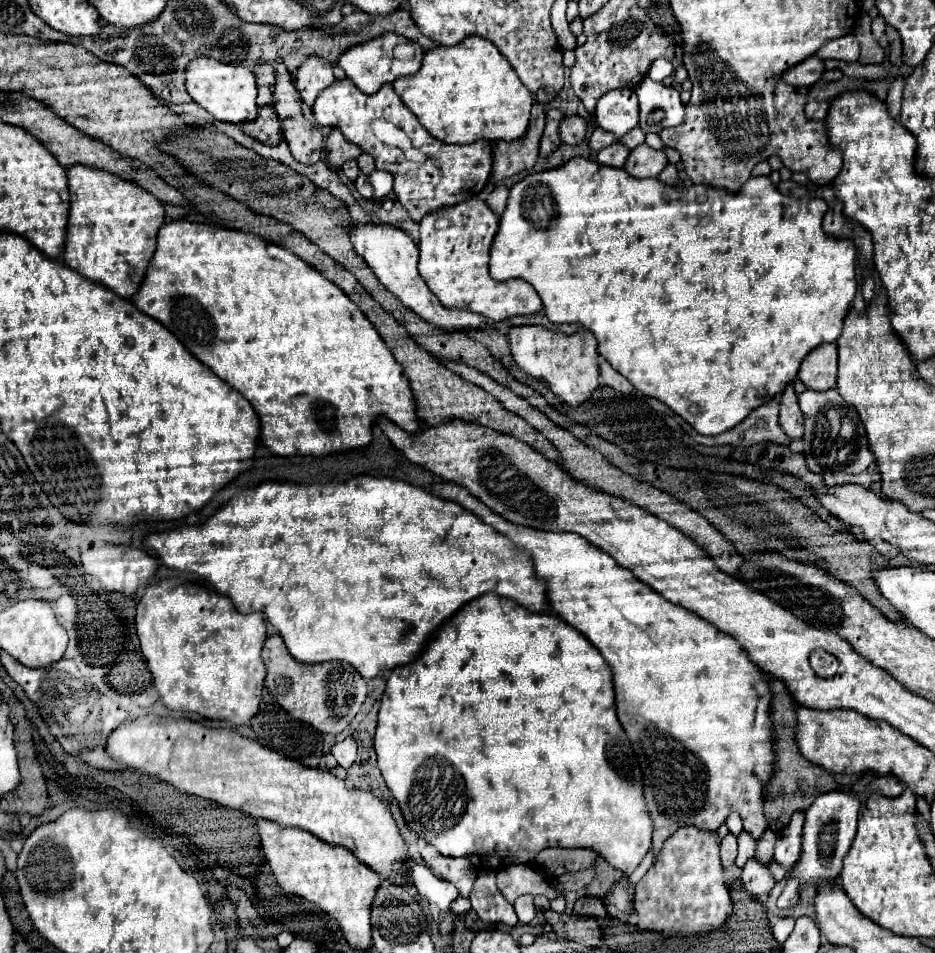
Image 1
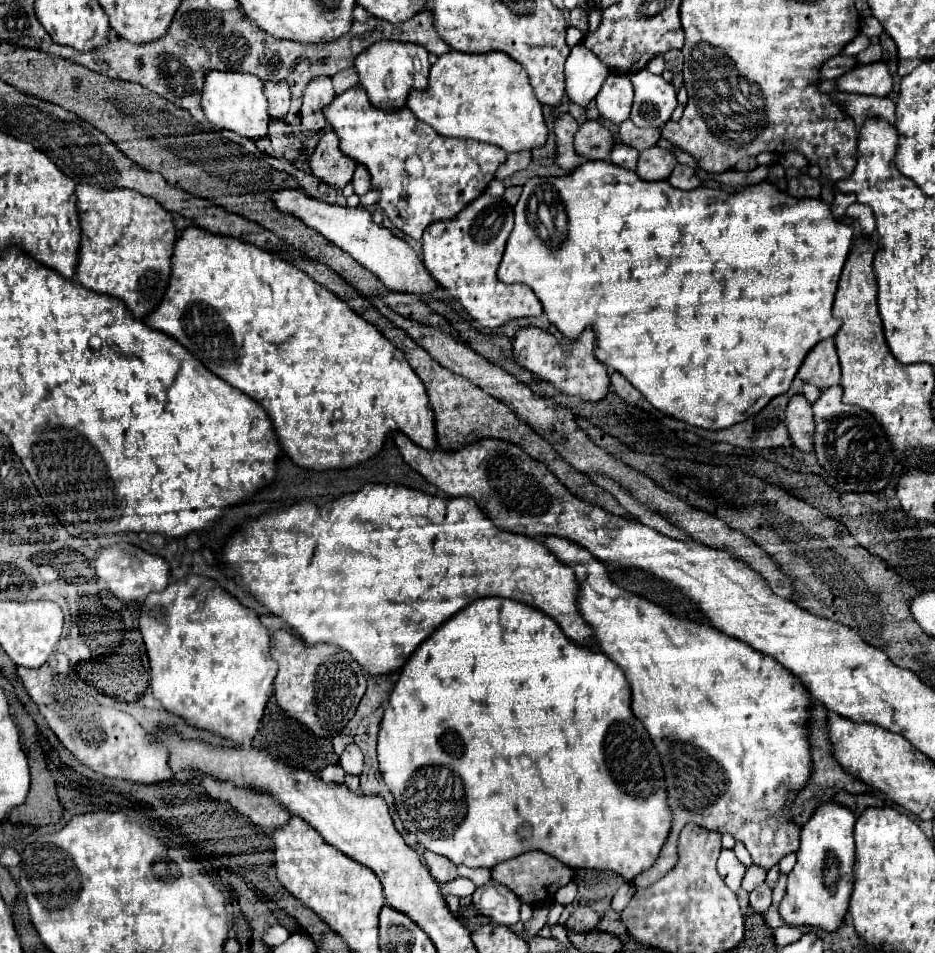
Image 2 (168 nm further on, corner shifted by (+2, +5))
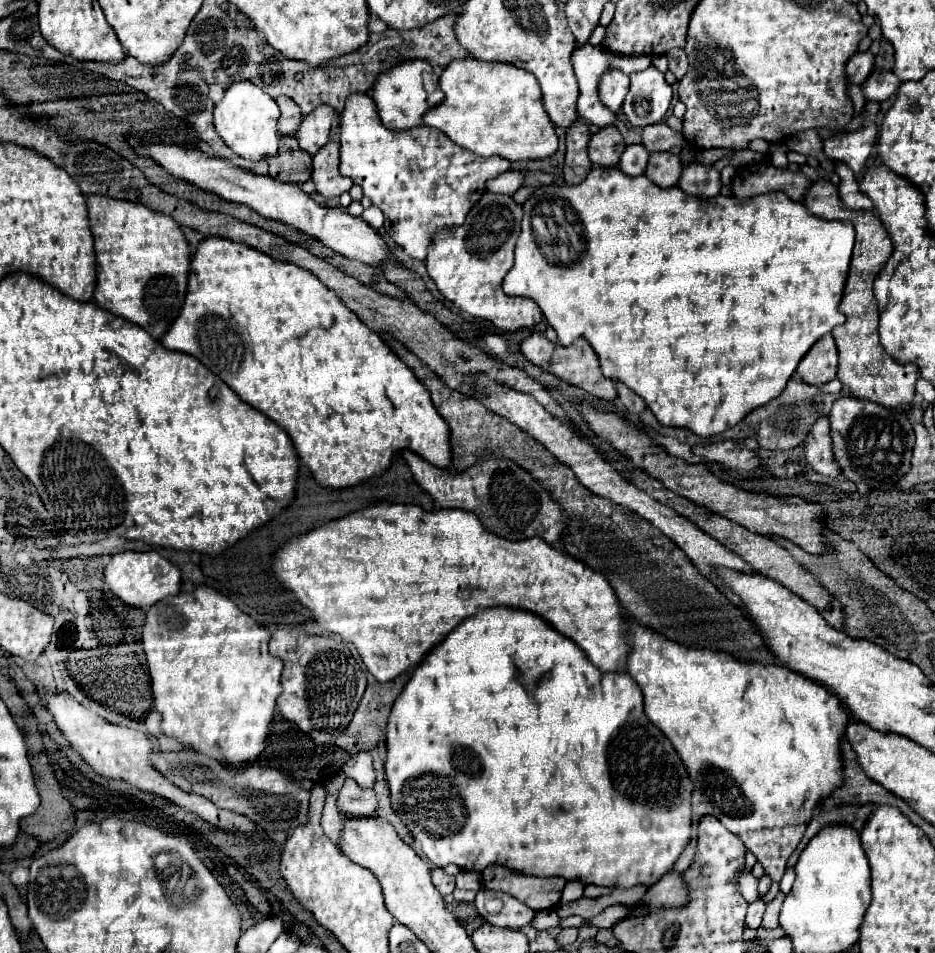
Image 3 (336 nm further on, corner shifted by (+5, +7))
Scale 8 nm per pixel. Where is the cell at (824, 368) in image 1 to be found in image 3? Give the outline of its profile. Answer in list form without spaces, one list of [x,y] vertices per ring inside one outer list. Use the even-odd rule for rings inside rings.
[[[831,334],[823,336],[797,366],[797,376],[813,386],[823,386],[837,376],[837,346]]]

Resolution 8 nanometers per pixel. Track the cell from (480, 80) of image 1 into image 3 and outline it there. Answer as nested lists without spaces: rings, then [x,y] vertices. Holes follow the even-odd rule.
[[[453,60],[443,70],[439,88],[445,92],[445,100],[425,114],[425,122],[463,148],[479,156],[501,156],[509,162],[543,160],[557,152],[559,140],[545,112],[539,82],[529,72],[501,62]]]

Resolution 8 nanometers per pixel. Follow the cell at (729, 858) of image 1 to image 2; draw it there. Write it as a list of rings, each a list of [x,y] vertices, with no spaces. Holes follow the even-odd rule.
[[[724,848],[720,852],[720,858],[718,858],[718,874],[722,874],[722,880],[732,888],[732,892],[738,892],[740,890],[740,882],[742,882],[744,870],[746,870],[746,866],[736,858],[734,850]]]

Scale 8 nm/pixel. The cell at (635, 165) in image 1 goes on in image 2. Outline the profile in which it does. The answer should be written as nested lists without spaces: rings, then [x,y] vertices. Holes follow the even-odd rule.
[[[652,146],[640,152],[636,174],[642,176],[644,180],[666,180],[674,166],[676,160],[668,150],[660,146]]]

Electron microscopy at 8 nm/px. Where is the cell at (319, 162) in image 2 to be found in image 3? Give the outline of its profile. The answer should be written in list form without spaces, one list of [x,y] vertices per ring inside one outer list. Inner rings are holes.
[[[327,142],[313,156],[313,182],[317,192],[325,198],[341,196],[351,190],[353,182],[339,174],[339,142]]]

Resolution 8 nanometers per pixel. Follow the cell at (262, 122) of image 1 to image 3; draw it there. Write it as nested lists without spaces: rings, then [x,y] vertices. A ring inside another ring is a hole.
[[[287,136],[279,142],[279,154],[269,158],[269,176],[283,182],[307,182],[311,178],[313,158],[303,152],[297,144],[297,138]]]

